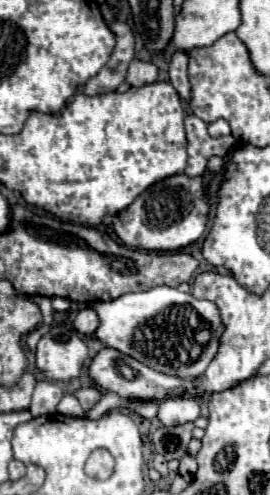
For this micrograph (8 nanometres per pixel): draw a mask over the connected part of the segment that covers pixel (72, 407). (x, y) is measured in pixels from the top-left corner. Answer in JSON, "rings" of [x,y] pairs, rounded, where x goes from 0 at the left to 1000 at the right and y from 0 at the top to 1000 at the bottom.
{"rings":[[[263,796],[233,800],[233,808],[226,808],[219,820],[211,820],[211,832],[233,836],[233,840],[315,840],[307,824],[293,820],[293,812],[285,812]]]}

